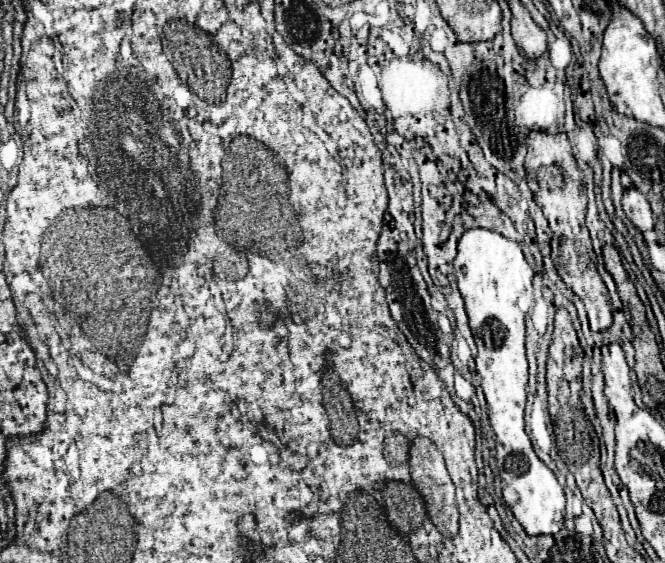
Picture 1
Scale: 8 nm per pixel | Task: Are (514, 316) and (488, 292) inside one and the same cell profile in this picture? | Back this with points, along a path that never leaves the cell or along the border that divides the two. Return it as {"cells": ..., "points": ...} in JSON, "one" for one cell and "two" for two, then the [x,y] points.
{"cells":"one","points":[[506,312]]}

